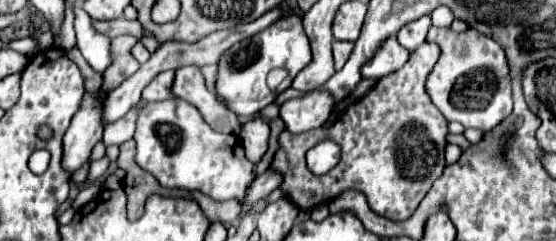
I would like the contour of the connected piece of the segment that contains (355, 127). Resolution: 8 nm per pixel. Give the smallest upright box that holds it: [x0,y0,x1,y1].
[273,42,447,222]

